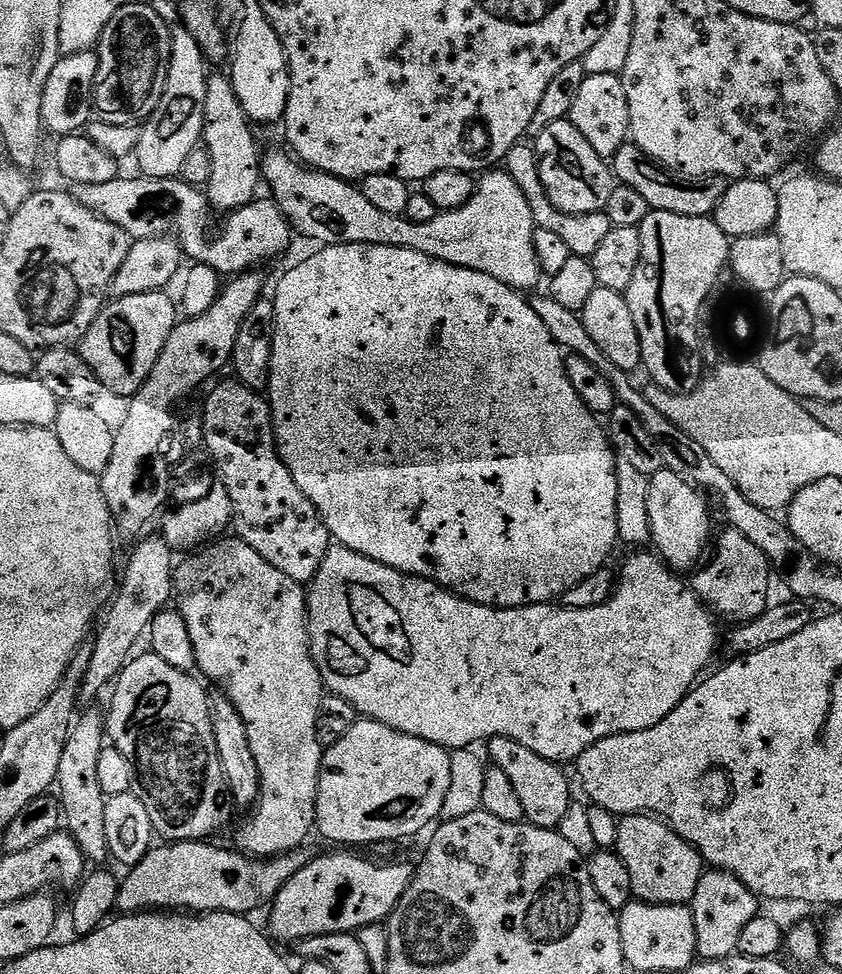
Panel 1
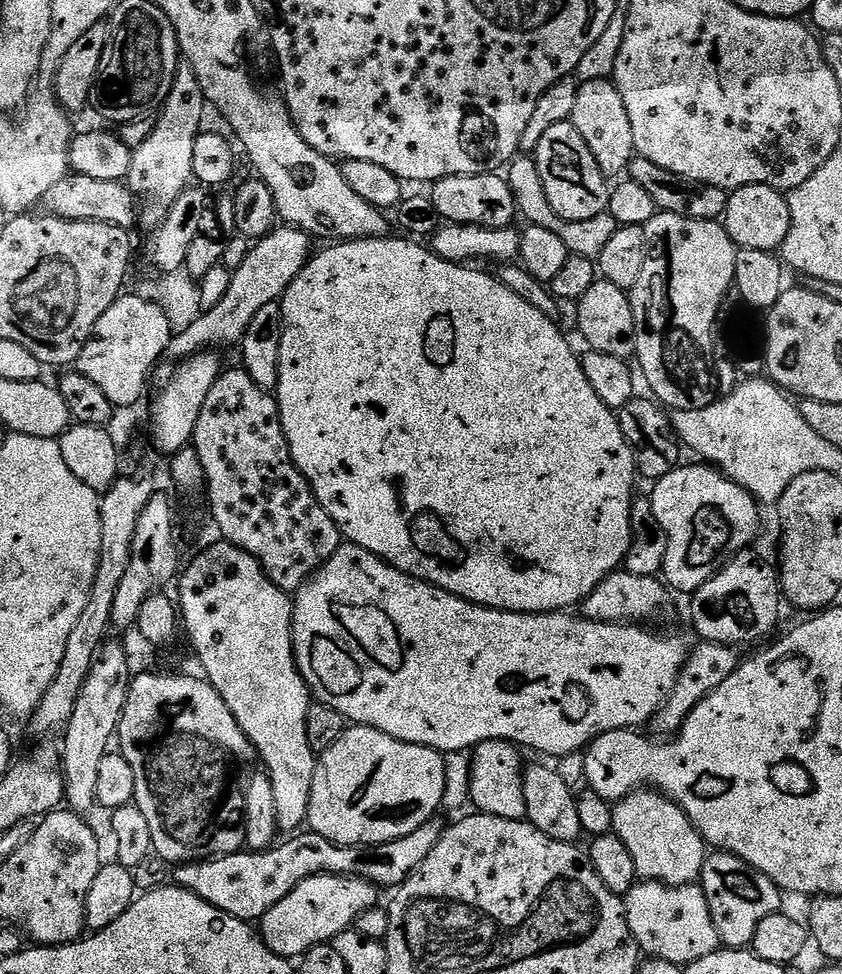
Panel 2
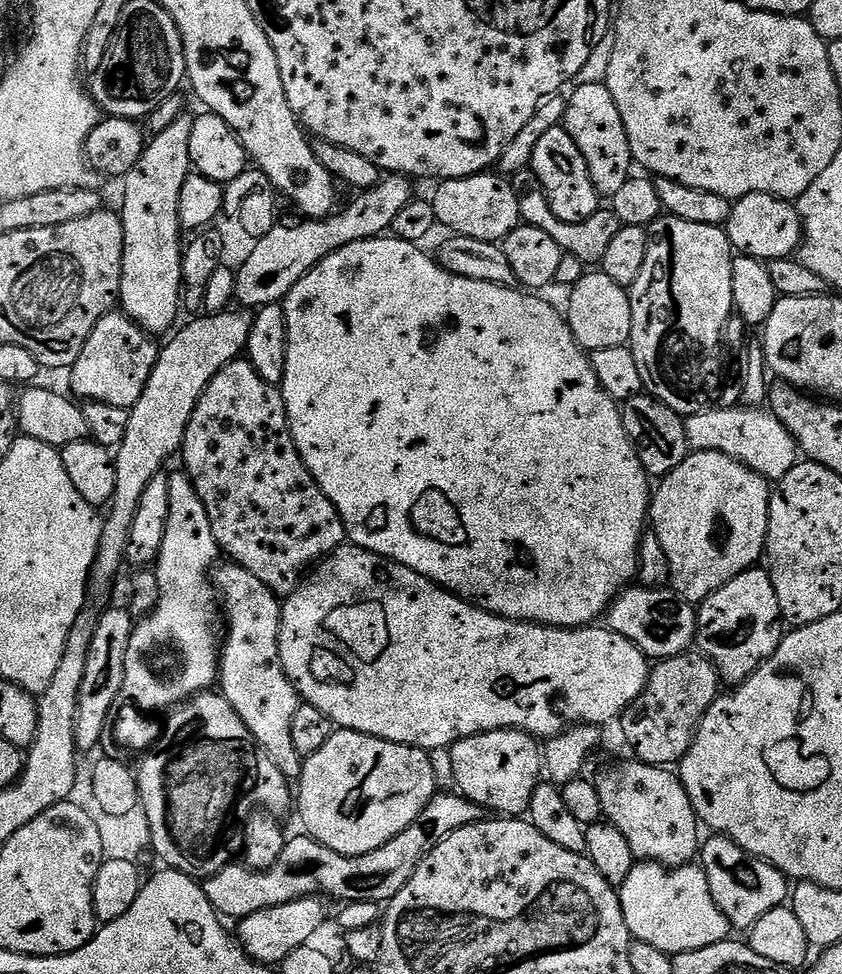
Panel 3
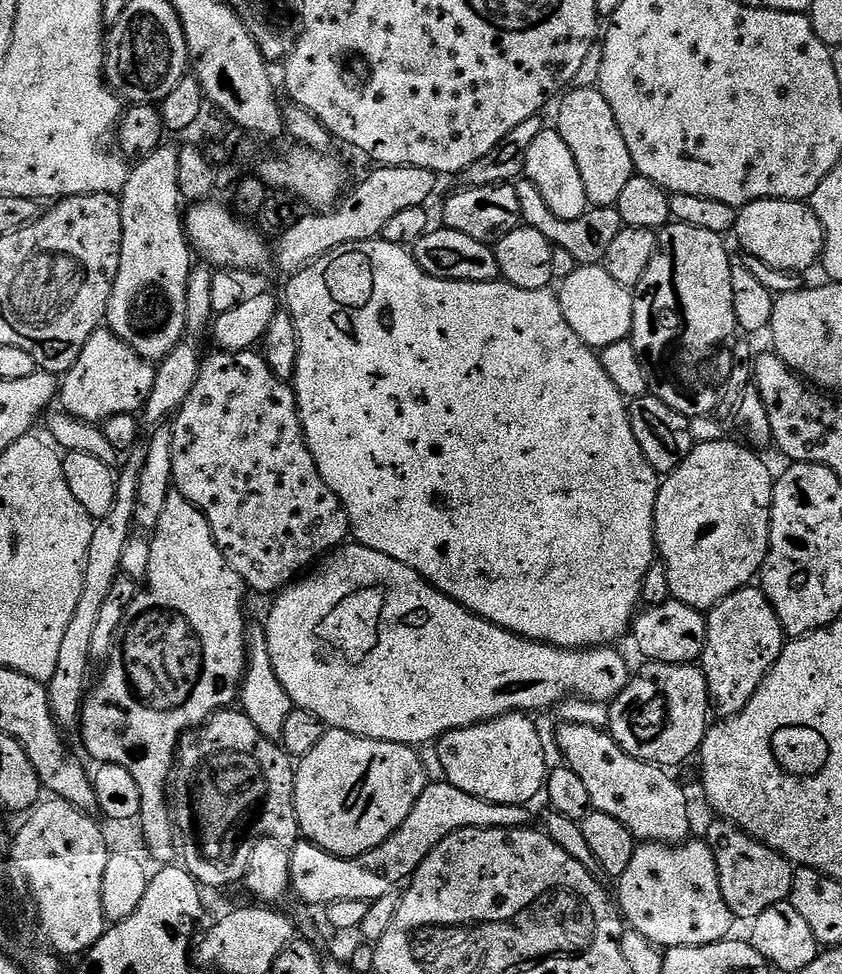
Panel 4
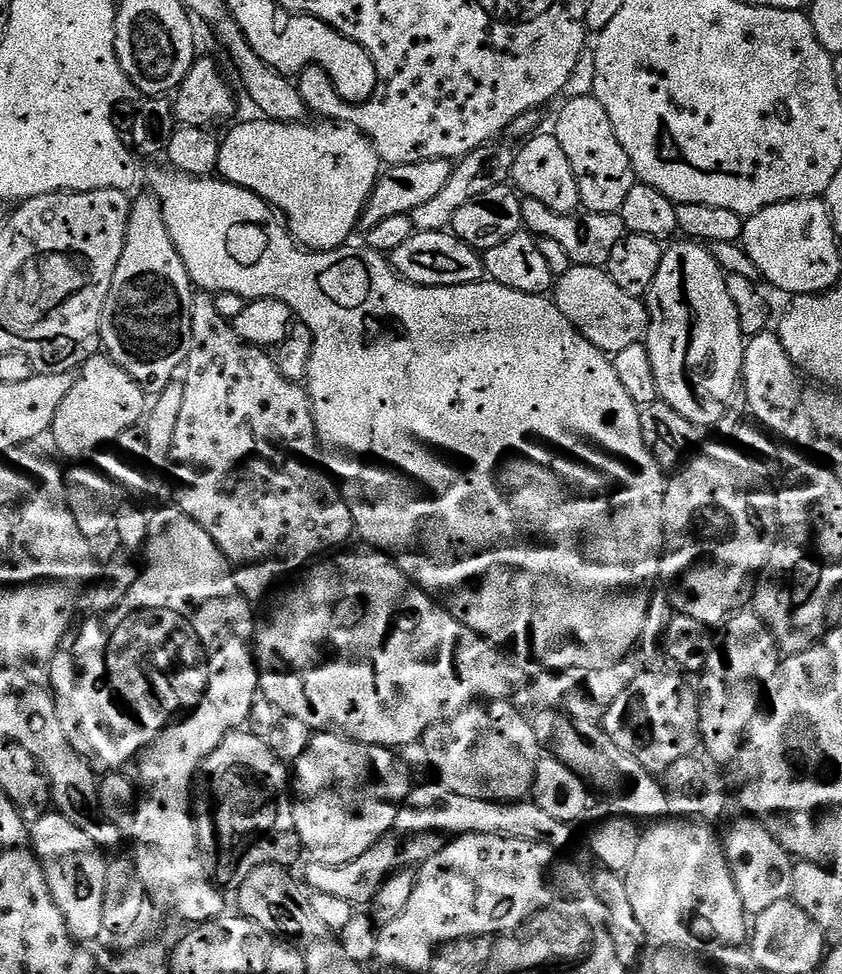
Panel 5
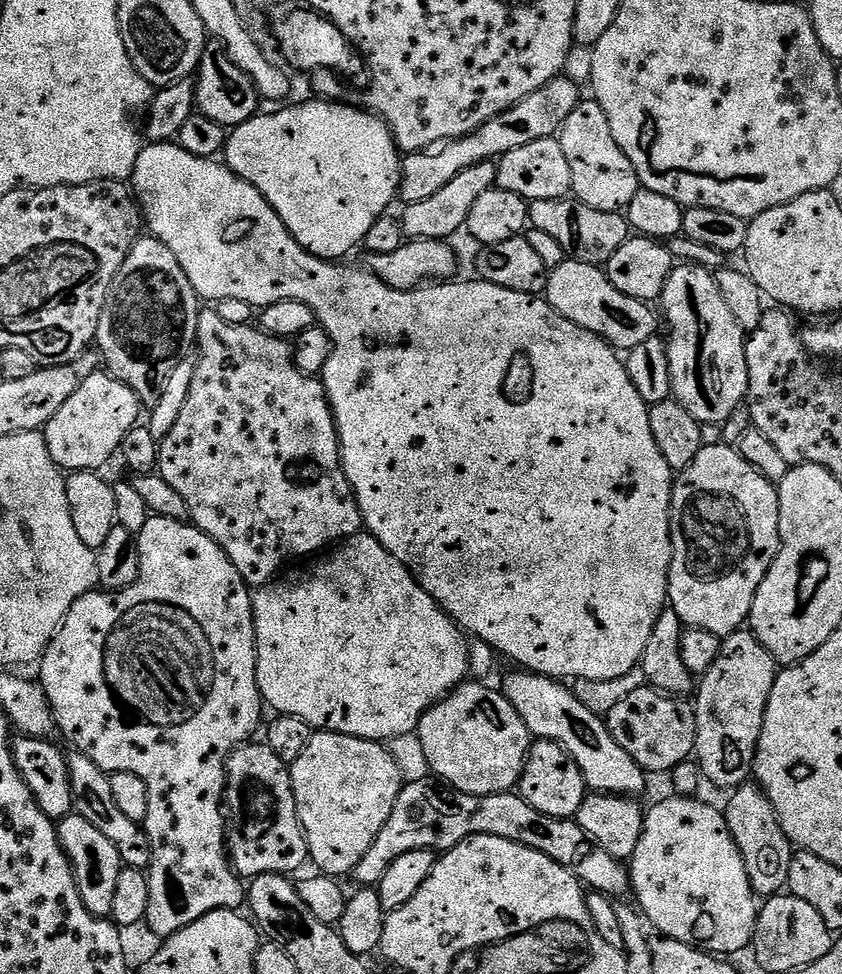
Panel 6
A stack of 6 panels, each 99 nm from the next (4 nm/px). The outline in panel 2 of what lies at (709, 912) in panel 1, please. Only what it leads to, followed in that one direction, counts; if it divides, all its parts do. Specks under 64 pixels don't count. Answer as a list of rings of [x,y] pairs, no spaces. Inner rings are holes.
[[[713,851],[704,861],[698,883],[704,889],[706,902],[710,906],[710,918],[714,920],[714,930],[718,930],[718,938],[724,948],[747,949],[758,922],[781,911],[782,893],[778,885],[766,878],[766,874],[754,870],[754,866],[729,852]]]

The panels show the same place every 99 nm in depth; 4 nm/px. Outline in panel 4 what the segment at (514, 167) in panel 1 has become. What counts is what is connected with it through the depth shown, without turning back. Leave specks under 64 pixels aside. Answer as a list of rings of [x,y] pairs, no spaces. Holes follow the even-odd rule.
[[[527,178],[515,181],[514,187],[518,194],[521,221],[527,227],[538,230],[541,234],[546,234],[546,238],[552,243],[553,248],[568,251],[576,259],[577,265],[603,264],[606,250],[610,250],[614,238],[618,238],[620,231],[626,227],[614,206],[610,208],[589,207],[588,212],[582,214],[582,218],[567,220],[566,218],[558,218],[554,214],[554,210],[550,210],[550,206],[546,206],[542,194],[538,194],[536,187]]]

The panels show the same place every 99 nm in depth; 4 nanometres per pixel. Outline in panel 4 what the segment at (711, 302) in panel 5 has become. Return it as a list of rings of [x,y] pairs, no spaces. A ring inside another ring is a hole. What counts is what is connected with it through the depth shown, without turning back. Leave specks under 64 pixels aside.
[[[668,223],[659,229],[656,253],[634,296],[630,339],[638,350],[649,393],[689,418],[715,413],[718,392],[716,388],[700,388],[700,367],[719,344],[738,332],[730,286],[734,261],[728,257],[724,242],[724,236],[710,230]]]

